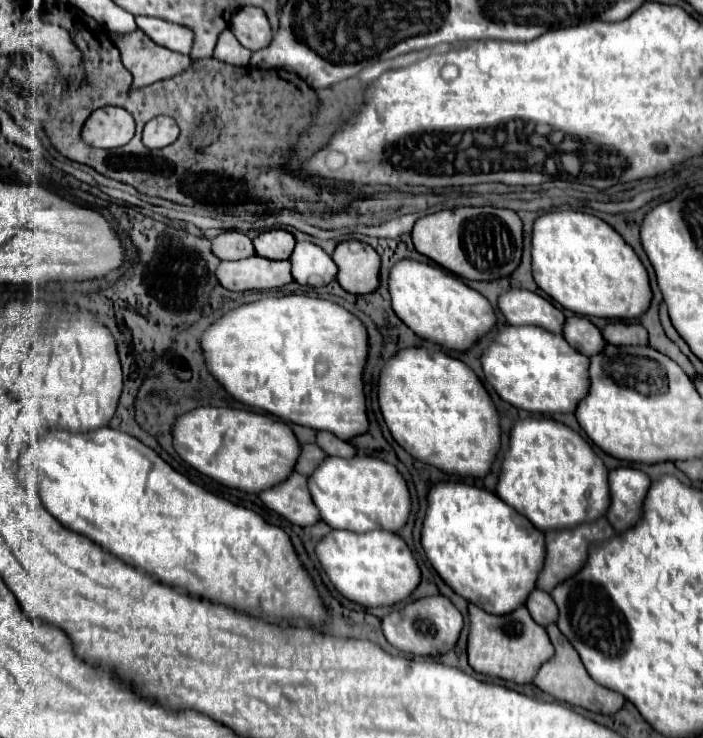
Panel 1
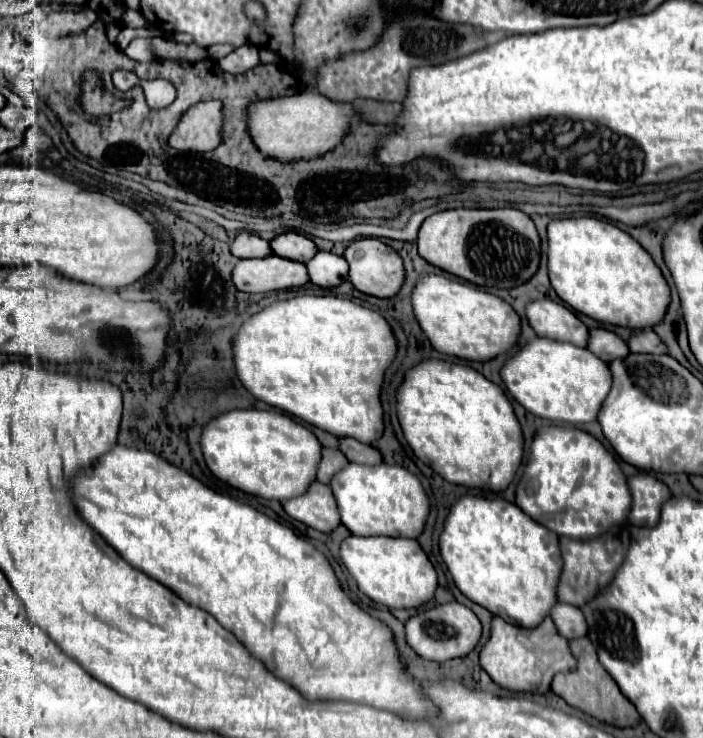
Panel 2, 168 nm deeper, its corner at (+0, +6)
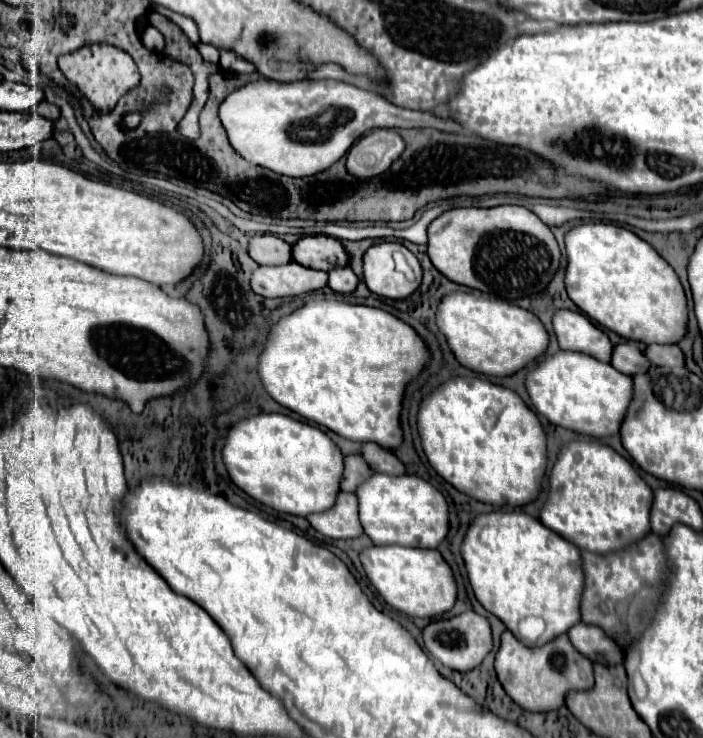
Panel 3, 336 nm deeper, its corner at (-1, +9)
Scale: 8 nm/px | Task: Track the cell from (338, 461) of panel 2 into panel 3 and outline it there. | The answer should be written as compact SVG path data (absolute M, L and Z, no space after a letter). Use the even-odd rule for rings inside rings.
M358 454L344 456L344 472L342 472L342 478L340 478L340 490L354 492L356 486L360 482L364 482L370 474L372 474L372 470L364 462L362 456L358 456Z

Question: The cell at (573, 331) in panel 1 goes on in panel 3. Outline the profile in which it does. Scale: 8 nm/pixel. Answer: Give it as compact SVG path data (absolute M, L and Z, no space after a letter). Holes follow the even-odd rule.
M624 342L624 344L614 346L610 364L612 364L616 370L628 374L628 376L632 376L632 374L636 374L636 372L644 372L644 370L650 368L648 358L646 358L634 344L630 344L630 342Z

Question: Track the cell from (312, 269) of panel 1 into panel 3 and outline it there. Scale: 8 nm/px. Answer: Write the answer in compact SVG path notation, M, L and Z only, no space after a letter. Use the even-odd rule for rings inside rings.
M340 266L336 270L330 270L328 272L328 286L334 290L334 292L352 292L358 284L358 276L352 272L350 266Z

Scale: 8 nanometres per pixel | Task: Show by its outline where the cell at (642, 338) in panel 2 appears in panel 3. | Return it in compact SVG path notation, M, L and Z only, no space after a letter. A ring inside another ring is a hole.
M650 344L646 346L644 354L656 366L672 366L672 368L684 366L684 354L676 344Z

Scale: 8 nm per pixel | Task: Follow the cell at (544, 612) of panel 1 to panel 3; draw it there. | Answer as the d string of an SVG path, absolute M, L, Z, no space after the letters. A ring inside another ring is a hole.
M578 622L568 630L568 638L578 652L582 652L594 662L622 664L622 652L614 644L614 640L598 626Z

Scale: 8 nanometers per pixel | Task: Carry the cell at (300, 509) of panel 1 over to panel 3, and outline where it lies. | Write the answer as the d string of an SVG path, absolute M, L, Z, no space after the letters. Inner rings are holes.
M338 492L336 504L330 510L308 514L306 520L316 528L322 536L328 538L356 538L362 534L358 522L358 502L350 492Z

